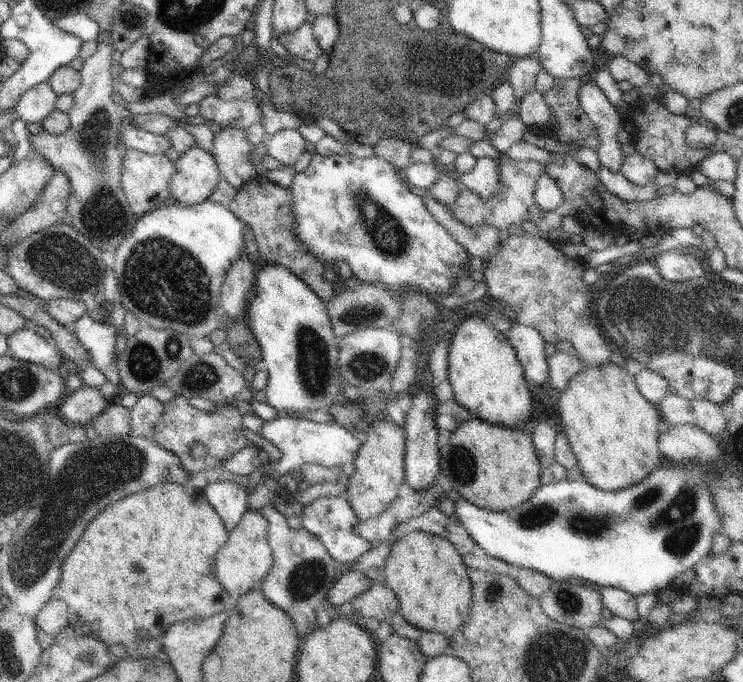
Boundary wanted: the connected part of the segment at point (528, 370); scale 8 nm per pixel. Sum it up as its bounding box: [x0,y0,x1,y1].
[506,320,549,386]

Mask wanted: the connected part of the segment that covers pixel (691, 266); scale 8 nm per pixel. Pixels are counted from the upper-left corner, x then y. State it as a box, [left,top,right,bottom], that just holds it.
[653,250,710,283]

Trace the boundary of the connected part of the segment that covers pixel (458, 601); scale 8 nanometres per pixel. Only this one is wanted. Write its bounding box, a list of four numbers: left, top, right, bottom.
[382,531,473,637]

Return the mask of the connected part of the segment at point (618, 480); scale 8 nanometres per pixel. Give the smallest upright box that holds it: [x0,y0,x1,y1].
[558,363,663,491]

